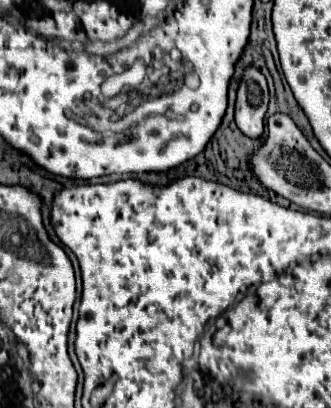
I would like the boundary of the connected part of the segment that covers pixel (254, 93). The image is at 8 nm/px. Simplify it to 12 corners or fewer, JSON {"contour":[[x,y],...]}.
{"contour":[[250,64],[238,82],[238,128],[264,132],[266,78]]}

